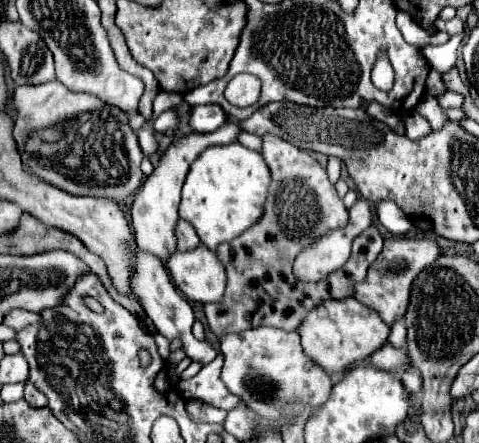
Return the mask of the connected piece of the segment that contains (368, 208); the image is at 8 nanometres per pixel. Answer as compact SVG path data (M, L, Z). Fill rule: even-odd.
M359 199L351 209L349 209L349 225L353 225L353 229L357 229L357 233L369 229L371 225L375 225L375 209L373 203Z

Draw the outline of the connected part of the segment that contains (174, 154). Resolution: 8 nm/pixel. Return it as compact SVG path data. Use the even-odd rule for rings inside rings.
M229 123L225 125L225 129L217 129L217 133L193 133L193 135L187 135L179 141L175 141L167 151L165 155L161 157L159 165L155 167L153 175L149 175L145 179L145 185L141 187L141 193L137 193L137 197L133 199L133 205L131 205L131 221L133 221L133 235L135 235L135 241L139 245L141 251L145 253L151 253L153 257L157 257L159 261L167 261L175 251L177 251L177 237L175 237L175 227L179 223L179 199L181 199L181 187L183 187L183 181L185 181L185 175L189 171L189 165L197 159L197 155L211 147L211 145L227 145L227 143L233 143L237 141L237 135L241 133L243 129L235 123Z

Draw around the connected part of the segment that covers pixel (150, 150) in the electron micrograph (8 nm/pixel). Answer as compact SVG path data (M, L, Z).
M139 129L137 133L139 133L139 143L141 143L143 153L145 153L147 157L155 155L155 153L157 153L157 147L159 147L159 143L157 143L155 135L147 135L147 131L145 131L145 129Z

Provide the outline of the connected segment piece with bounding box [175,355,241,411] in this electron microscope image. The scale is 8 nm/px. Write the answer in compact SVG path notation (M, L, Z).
M219 355L215 361L201 367L201 371L197 375L193 375L191 379L179 381L175 385L175 389L185 399L203 399L209 405L225 409L225 411L235 409L241 401L235 395L231 395L229 389L221 383L221 377L219 377L221 365L223 365L223 361Z

